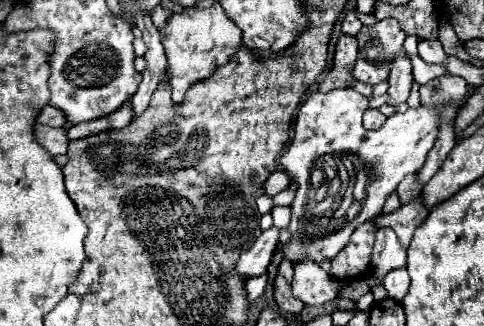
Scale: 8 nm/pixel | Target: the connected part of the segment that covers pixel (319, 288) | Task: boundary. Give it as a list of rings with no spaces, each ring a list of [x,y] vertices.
[[[298,261],[294,265],[294,281],[292,291],[306,305],[324,305],[326,301],[334,301],[338,297],[338,281],[330,277],[320,265],[314,261]]]

